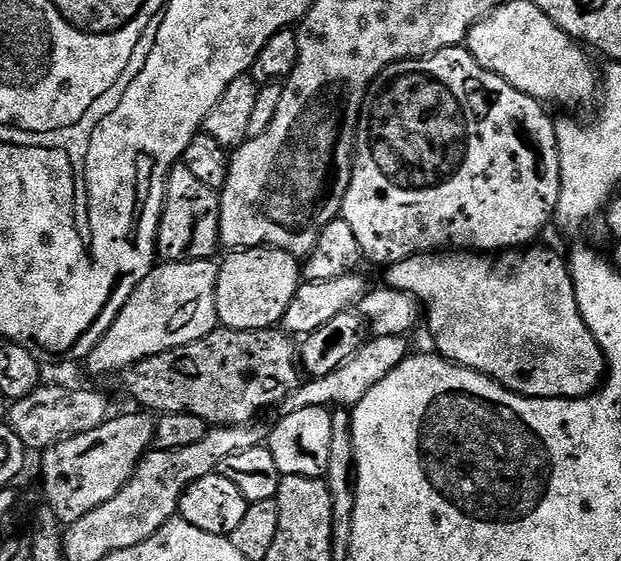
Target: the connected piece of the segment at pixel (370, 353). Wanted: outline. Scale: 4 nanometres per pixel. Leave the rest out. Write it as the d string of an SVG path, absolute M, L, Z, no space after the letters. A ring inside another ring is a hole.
M372 336L365 339L362 347L351 356L338 370L326 374L317 380L308 378L288 395L282 405L283 414L294 414L294 410L306 410L310 406L331 409L333 406L355 406L366 396L370 386L382 382L394 366L409 355L409 341L403 336Z

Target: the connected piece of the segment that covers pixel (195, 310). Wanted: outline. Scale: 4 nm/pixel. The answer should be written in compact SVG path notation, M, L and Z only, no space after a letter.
M215 259L160 262L138 285L130 302L122 306L114 326L94 346L88 355L86 367L96 376L107 372L119 374L132 364L162 354L171 348L186 346L198 338L206 338L216 327L216 273Z

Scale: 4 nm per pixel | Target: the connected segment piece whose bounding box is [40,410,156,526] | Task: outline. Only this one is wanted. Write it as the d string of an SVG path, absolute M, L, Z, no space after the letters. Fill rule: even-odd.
M135 411L129 416L113 415L96 429L66 436L43 450L40 480L48 499L45 501L61 525L78 522L78 518L86 518L90 510L98 510L102 502L110 502L110 498L126 486L144 453L153 447L156 420L143 411Z

